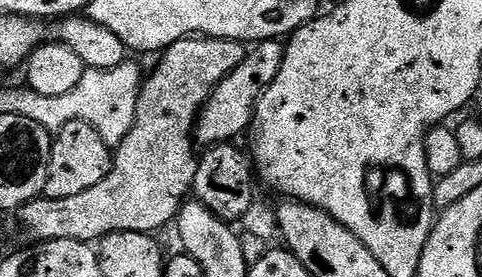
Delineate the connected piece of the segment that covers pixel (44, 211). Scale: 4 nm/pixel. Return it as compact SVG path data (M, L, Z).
M190 38L188 40L180 40L171 45L160 53L157 69L153 73L144 77L141 85L141 93L137 99L137 109L135 110L135 122L131 126L131 134L127 134L127 138L116 145L115 155L113 158L113 169L107 174L107 178L103 182L99 182L99 186L95 186L91 190L87 190L81 196L75 198L67 198L66 200L47 200L38 198L29 204L24 204L19 209L19 217L21 216L21 224L29 231L30 241L44 242L47 240L84 240L86 242L100 242L106 236L115 234L116 232L148 232L157 234L160 228L165 228L174 223L177 213L181 211L183 201L192 193L193 183L195 182L195 174L197 173L198 153L193 153L195 149L195 129L197 126L197 116L201 113L201 107L211 98L213 91L233 70L241 65L241 61L247 55L246 49L242 45L237 44L233 40L206 40L204 38Z

